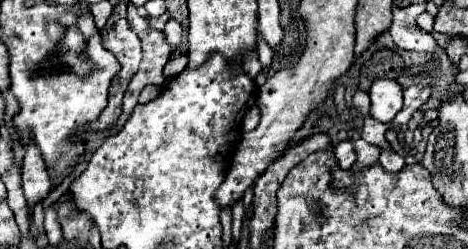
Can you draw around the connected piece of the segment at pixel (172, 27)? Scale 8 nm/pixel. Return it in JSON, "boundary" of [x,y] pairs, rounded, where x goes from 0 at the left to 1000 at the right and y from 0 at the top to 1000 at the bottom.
{"boundary":[[[365,72],[365,80],[357,88],[357,104],[353,104],[348,137],[353,137],[353,161],[357,161],[357,177],[361,177],[361,217],[374,217],[374,209],[382,201],[387,153],[391,153],[391,120],[387,120],[382,88]]]}

